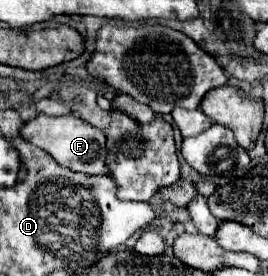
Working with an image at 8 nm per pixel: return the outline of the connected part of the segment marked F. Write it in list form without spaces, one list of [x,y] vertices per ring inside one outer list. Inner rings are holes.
[[[37,114],[29,122],[25,122],[21,136],[27,142],[33,142],[41,150],[45,150],[55,162],[59,162],[61,166],[67,166],[69,170],[85,172],[85,174],[107,174],[105,134],[99,128],[87,124],[85,120],[81,120],[73,114],[63,114],[63,116]]]

